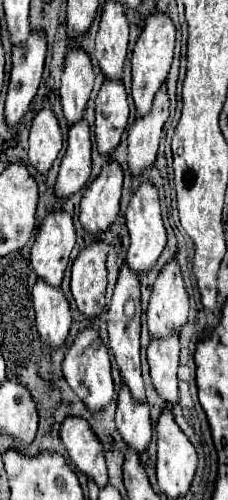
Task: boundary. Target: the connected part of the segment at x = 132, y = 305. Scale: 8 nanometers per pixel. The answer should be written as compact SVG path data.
M126 262L120 268L120 276L108 308L108 336L110 336L110 348L114 352L122 378L130 386L132 396L136 400L142 400L144 382L140 376L140 280L138 280L138 274L134 274L134 270L128 268Z

